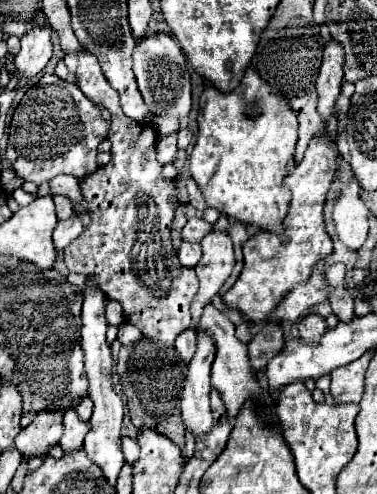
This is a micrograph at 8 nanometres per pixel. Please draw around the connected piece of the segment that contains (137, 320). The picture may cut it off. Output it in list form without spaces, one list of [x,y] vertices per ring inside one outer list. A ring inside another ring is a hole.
[[[88,52],[80,54],[66,54],[64,56],[66,66],[70,72],[78,76],[78,86],[80,90],[94,102],[110,110],[112,114],[112,124],[108,132],[108,140],[112,144],[112,160],[98,168],[92,176],[84,178],[80,188],[82,194],[88,202],[88,208],[92,212],[92,224],[88,230],[82,232],[72,244],[66,246],[64,250],[64,262],[70,272],[78,272],[84,276],[94,276],[98,286],[108,298],[114,298],[122,304],[124,308],[124,322],[134,324],[142,330],[142,334],[152,340],[160,342],[164,346],[174,346],[176,336],[180,336],[186,328],[192,326],[190,318],[190,302],[198,290],[198,278],[194,274],[194,268],[184,268],[176,252],[172,248],[170,240],[170,226],[174,220],[174,204],[176,204],[176,186],[172,180],[162,178],[162,164],[156,160],[156,132],[152,124],[138,124],[132,122],[124,116],[120,102],[118,102],[118,92],[108,86],[108,80],[104,78],[100,64],[96,56]]]

